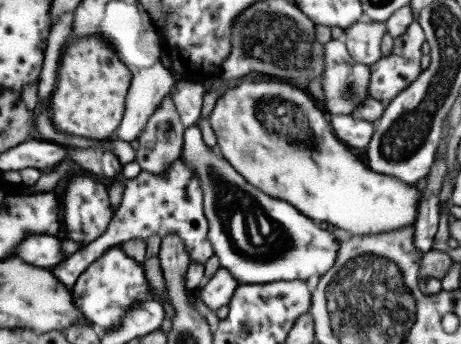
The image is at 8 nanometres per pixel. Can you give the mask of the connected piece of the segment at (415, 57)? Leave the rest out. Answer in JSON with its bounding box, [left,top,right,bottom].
[367,21,425,103]

